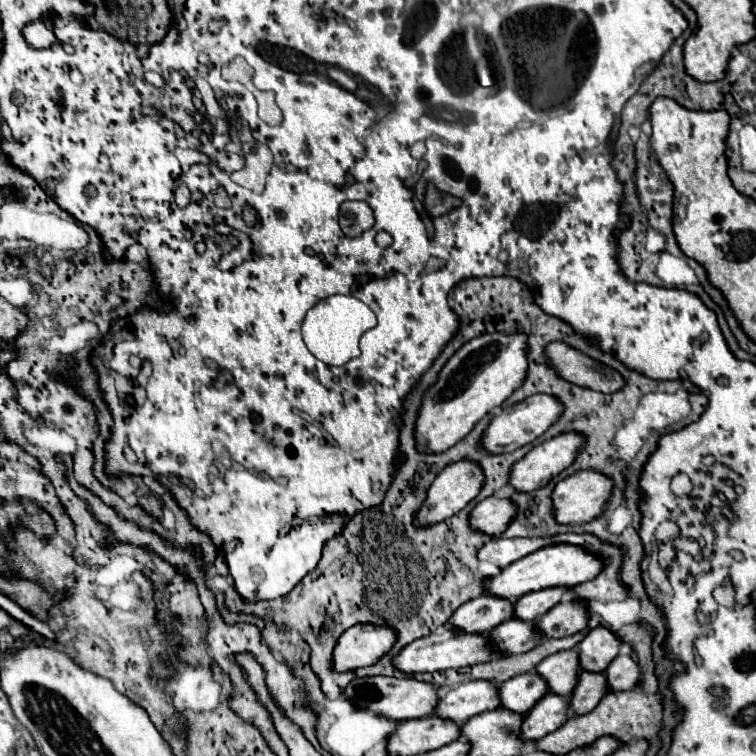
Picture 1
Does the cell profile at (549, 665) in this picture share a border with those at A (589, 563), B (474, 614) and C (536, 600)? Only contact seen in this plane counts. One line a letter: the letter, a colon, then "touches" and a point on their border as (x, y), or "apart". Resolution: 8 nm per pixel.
A: apart
B: apart
C: apart

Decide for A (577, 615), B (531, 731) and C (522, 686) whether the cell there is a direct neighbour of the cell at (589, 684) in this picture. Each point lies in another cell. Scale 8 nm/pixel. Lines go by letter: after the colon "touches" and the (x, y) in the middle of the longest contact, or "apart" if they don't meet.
A: apart
B: touches (569, 706)
C: apart

